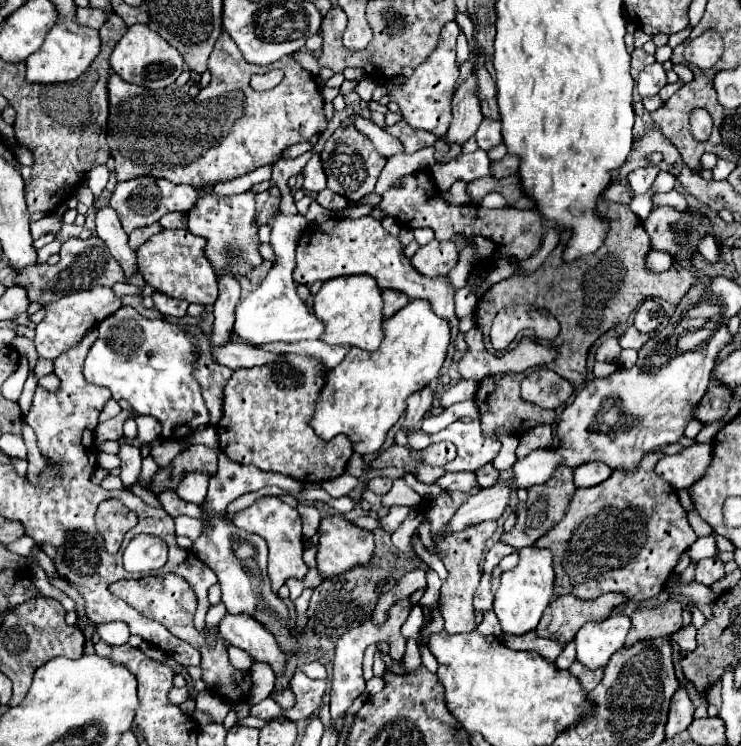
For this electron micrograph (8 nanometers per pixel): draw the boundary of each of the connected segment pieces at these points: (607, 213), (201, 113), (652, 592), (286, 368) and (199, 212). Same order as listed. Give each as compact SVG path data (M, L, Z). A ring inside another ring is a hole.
M607 200L597 202L597 214L601 220L609 224L607 238L603 246L587 256L581 256L573 262L565 262L563 252L571 238L571 232L565 230L557 248L549 254L549 258L543 262L539 270L533 274L515 272L513 276L501 280L495 284L481 300L477 308L477 326L481 328L485 348L491 354L499 356L490 342L491 322L497 316L497 312L505 306L517 306L517 304L533 304L537 308L545 308L551 312L559 324L561 332L555 340L551 340L551 346L559 348L559 356L547 366L565 380L569 380L575 388L579 388L585 382L587 370L585 370L585 358L593 342L613 328L615 324L627 322L629 314L647 298L661 298L669 304L677 304L691 284L695 282L695 274L685 268L671 268L661 274L653 274L645 268L645 256L651 250L649 236L645 228L641 226L641 220L629 210L625 204L615 204Z
M223 32L209 56L209 72L213 80L195 98L179 88L145 90L141 86L123 82L115 72L111 72L107 144L115 160L117 180L129 180L141 174L149 174L155 178L167 178L175 184L189 184L199 190L205 186L215 186L217 182L229 182L245 176L255 168L273 162L285 148L299 142L309 142L317 132L323 132L327 128L323 112L325 100L317 88L315 76L303 70L293 56L281 58L281 62L275 62L273 68L285 72L281 84L267 92L255 92L249 86L249 78L257 72L263 72L263 68L249 66L241 58L241 52L237 50L235 42L231 42L229 34Z
M661 452L647 454L637 474L615 470L609 480L593 488L577 490L565 520L561 520L553 530L549 530L549 534L545 534L545 538L541 538L541 542L535 544L553 552L557 596L575 594L579 598L597 598L605 592L623 592L629 594L629 600L641 602L657 596L663 590L679 556L697 540L697 536L689 526L687 512L683 512L675 488L655 472L655 466L661 458L665 458ZM635 538L641 538L639 546L635 546Z
M283 354L265 366L237 368L223 390L223 418L217 424L221 452L233 462L279 472L299 482L325 482L333 480L327 476L341 476L353 452L351 440L341 434L325 442L309 424L325 384L325 372L321 360L299 354Z
M243 192L237 196L215 196L205 194L199 198L193 206L193 210L187 212L189 218L189 232L195 236L203 236L207 240L205 256L213 264L215 270L231 270L237 274L247 274L251 268L263 262L257 246L257 224L255 224L255 196L251 192ZM237 260L237 262L233 262Z

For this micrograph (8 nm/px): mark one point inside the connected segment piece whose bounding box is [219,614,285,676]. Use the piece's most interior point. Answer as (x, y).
(241, 631)

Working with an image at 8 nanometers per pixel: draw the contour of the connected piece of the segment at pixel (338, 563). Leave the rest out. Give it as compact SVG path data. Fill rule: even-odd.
M341 514L337 516L327 516L321 518L321 526L319 526L319 550L317 550L317 568L321 572L323 578L333 578L337 574L343 574L347 570L353 570L357 566L369 566L373 560L373 552L375 552L375 542L373 542L373 534L369 530L363 530L355 524L351 524L349 520L345 520Z

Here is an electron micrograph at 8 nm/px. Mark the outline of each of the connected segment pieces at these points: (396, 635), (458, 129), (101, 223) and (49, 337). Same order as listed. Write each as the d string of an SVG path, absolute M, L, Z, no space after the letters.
M401 600L397 602L391 610L389 610L389 620L385 622L385 626L377 628L371 620L363 622L357 628L347 630L339 640L337 640L337 654L335 654L335 662L333 662L333 682L331 682L331 718L335 722L335 718L339 718L341 714L345 714L345 710L353 704L353 700L357 696L363 694L365 690L365 680L363 680L363 672L361 672L361 662L363 662L363 652L369 644L377 644L377 642L386 642L390 647L390 656L393 659L401 659L403 650L405 650L405 640L401 636L401 626L405 622L405 618L411 612L411 604L409 600Z
M475 70L463 80L463 84L455 90L453 96L453 120L447 130L447 140L463 144L467 142L479 128L483 120L481 102L477 94L477 74Z
M105 204L103 208L97 210L97 236L107 244L107 248L111 250L111 254L121 262L121 266L125 270L137 270L137 260L135 254L129 250L127 244L127 234L119 222L117 212L113 212L113 208L109 204Z
M97 286L93 290L85 290L85 292L77 292L77 294L73 292L69 296L63 296L55 302L45 304L43 308L45 308L45 318L37 324L35 348L37 348L39 358L55 360L65 350L77 346L89 328L97 328L99 322L103 322L105 318L115 314L121 308L121 300L113 294L111 288Z

